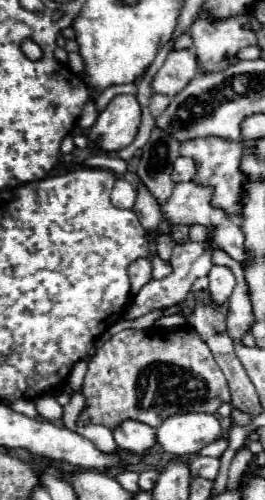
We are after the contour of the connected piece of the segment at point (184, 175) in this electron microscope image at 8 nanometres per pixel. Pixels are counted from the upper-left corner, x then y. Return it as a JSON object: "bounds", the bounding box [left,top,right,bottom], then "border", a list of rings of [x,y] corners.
{"bounds":[174,156,196,182],"border":[[[180,156],[174,162],[174,178],[176,178],[176,182],[188,182],[188,180],[194,178],[194,174],[196,174],[196,162],[192,158]]]}

